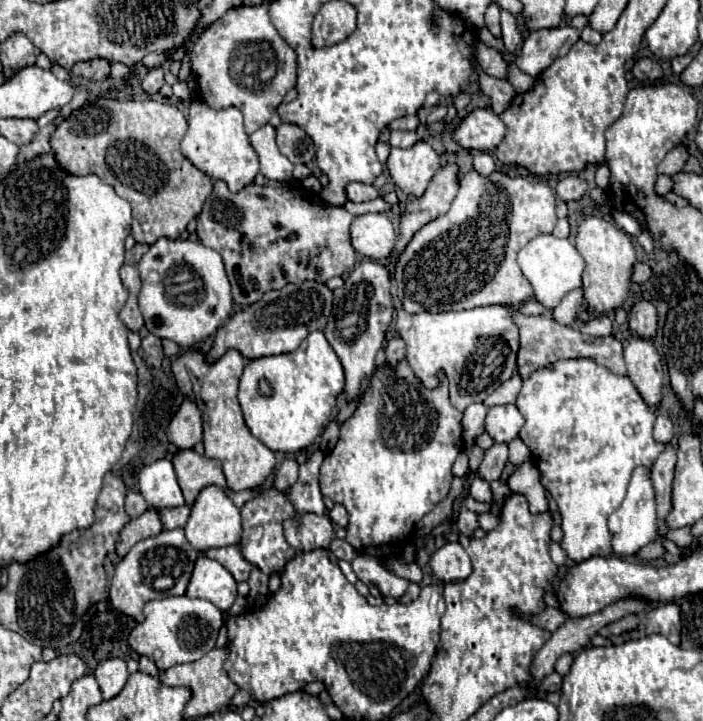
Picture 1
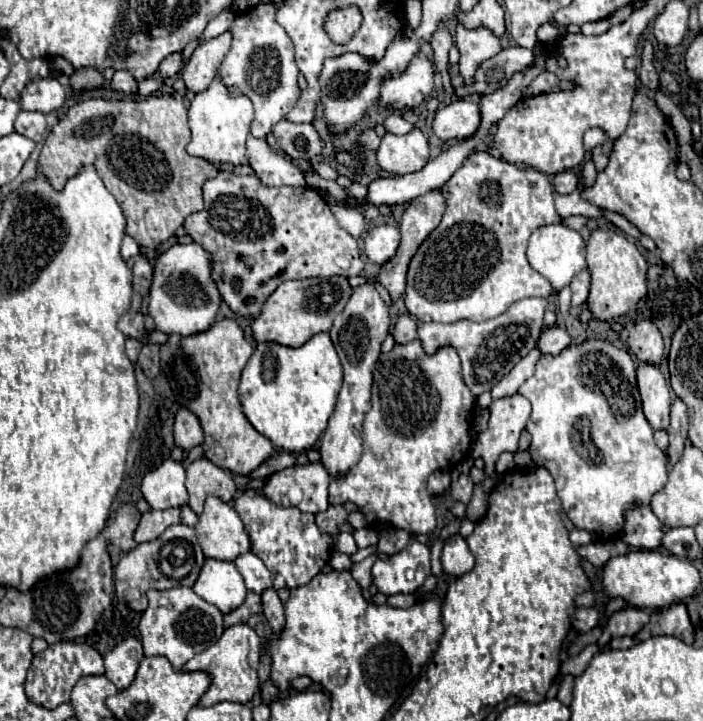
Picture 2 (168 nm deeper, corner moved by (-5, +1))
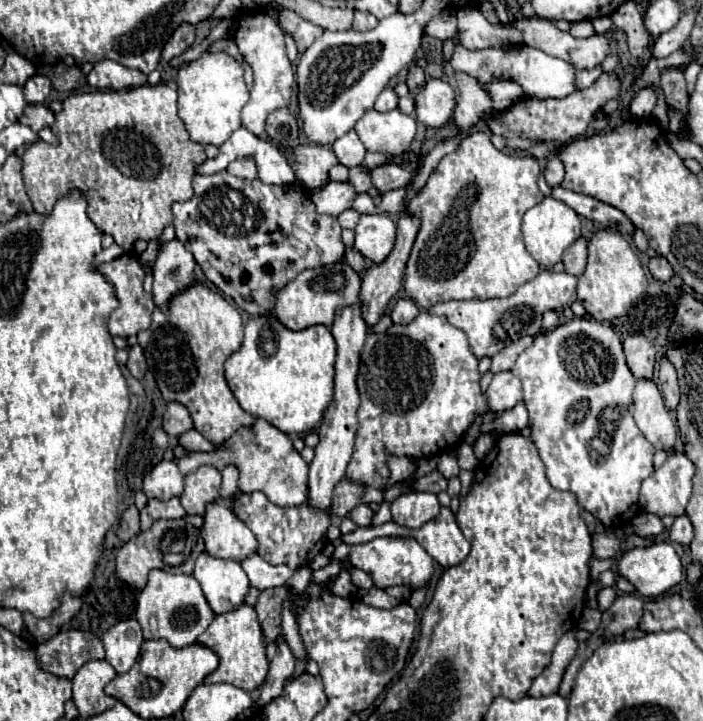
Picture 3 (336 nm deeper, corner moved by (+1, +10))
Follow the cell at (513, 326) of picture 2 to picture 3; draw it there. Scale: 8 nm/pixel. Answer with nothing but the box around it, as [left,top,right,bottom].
[430,270,576,358]

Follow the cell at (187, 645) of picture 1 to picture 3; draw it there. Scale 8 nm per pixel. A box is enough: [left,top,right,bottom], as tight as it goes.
[136,570,214,648]

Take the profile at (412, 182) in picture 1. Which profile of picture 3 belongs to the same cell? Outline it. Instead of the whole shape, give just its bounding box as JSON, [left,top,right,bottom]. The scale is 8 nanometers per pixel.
[354,108,416,156]

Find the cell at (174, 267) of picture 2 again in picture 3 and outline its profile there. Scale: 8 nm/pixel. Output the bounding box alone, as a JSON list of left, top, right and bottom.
[152,238,196,306]

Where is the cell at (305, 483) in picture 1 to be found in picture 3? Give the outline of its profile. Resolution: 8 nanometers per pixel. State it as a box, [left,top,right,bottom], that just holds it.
[178,418,308,506]

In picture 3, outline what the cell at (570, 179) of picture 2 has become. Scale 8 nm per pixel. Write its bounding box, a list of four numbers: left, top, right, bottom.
[544,156,564,186]

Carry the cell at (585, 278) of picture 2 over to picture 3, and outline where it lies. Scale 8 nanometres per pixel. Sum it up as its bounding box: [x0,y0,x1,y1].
[562,236,588,276]

